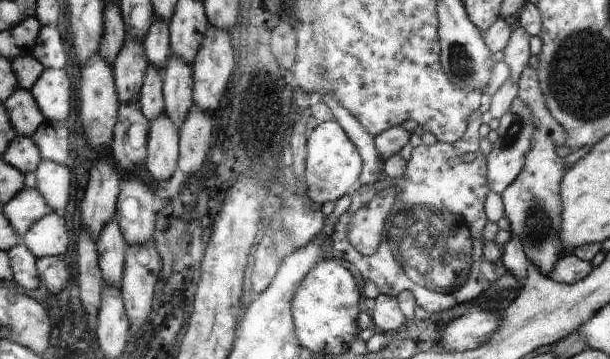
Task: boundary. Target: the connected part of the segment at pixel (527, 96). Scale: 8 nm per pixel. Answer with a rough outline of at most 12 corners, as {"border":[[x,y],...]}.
{"border":[[531,56],[518,98],[535,135],[500,194],[511,237],[547,278],[558,264],[567,133]]}

